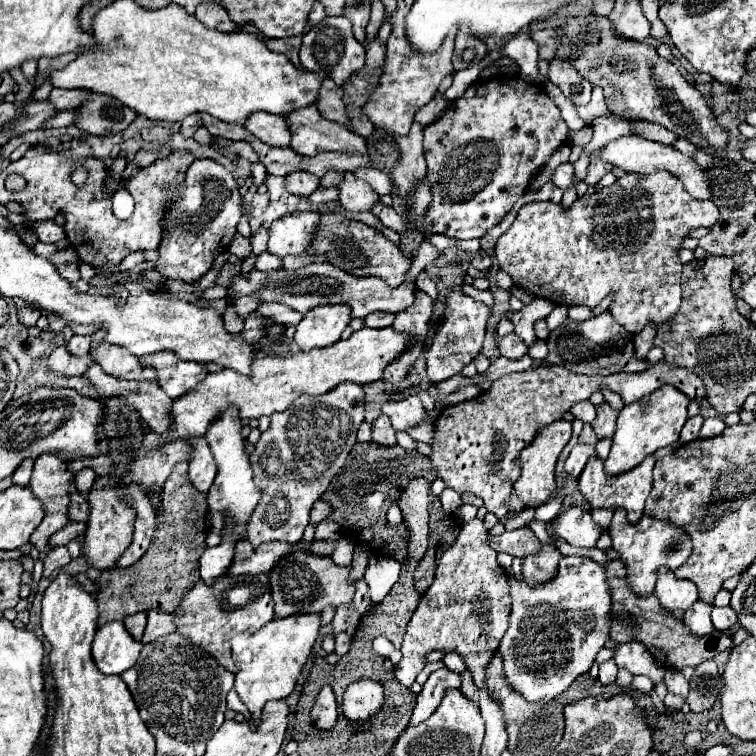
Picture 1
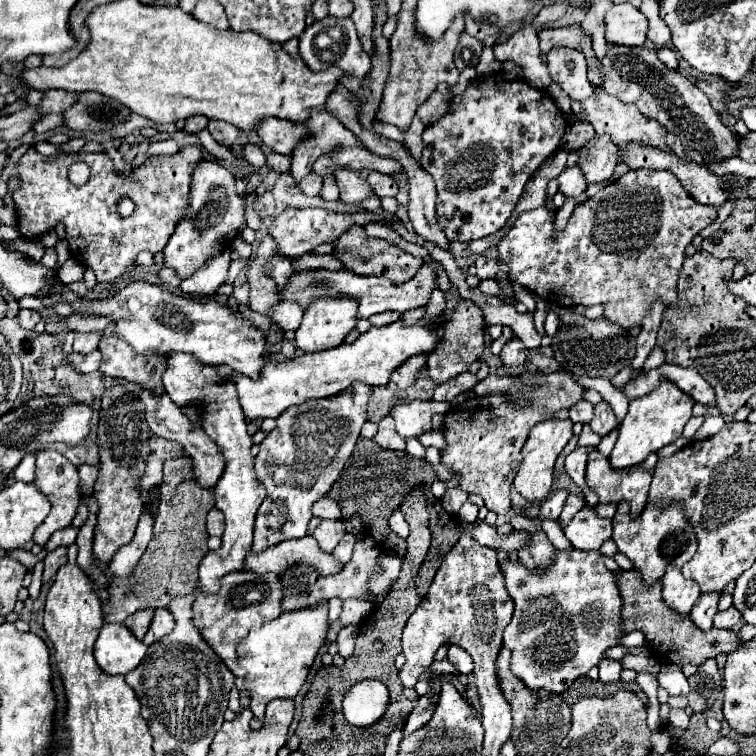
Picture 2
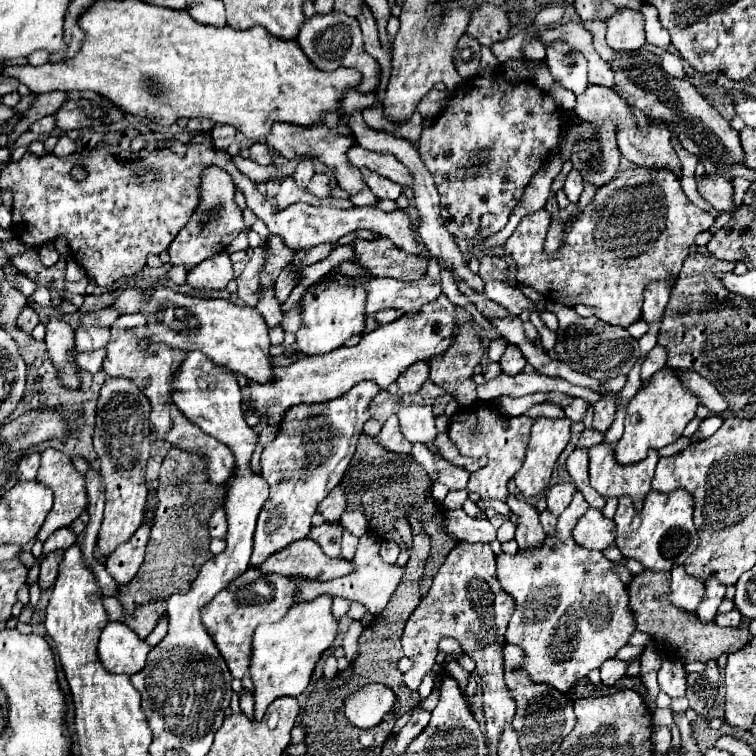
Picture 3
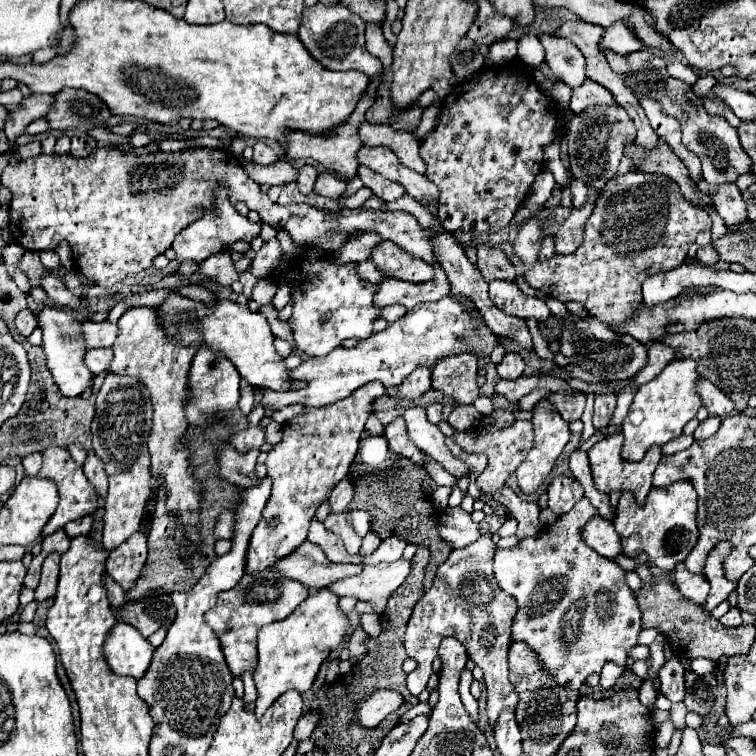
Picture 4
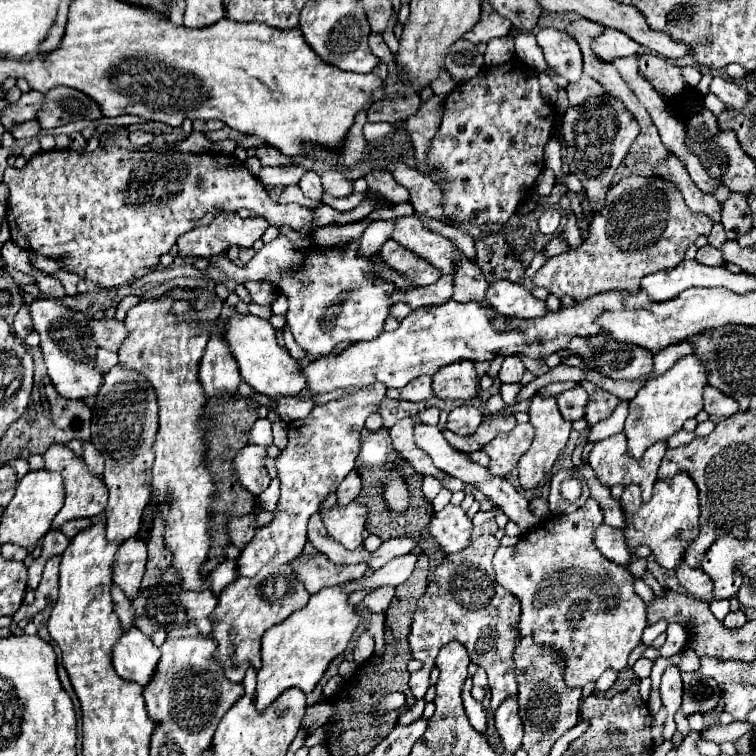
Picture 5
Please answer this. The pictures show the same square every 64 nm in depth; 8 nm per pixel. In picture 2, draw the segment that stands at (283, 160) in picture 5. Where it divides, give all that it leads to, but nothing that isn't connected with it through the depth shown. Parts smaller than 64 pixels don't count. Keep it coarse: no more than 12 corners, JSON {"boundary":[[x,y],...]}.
{"boundary":[[258,144],[244,146],[244,158],[262,168],[266,156]]}

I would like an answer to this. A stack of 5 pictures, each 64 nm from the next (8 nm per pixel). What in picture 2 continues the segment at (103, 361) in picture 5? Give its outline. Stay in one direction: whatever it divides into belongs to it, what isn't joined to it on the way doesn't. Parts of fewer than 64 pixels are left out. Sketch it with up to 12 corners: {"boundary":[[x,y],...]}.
{"boundary":[[100,352],[70,354],[66,364],[88,374],[100,366]]}

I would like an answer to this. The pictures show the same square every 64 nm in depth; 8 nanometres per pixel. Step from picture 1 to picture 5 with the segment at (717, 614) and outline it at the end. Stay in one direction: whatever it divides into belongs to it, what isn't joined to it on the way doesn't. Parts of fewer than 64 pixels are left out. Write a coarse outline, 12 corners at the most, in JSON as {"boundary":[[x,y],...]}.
{"boundary":[[742,610],[730,612],[724,626],[730,630],[744,626],[746,614]]}

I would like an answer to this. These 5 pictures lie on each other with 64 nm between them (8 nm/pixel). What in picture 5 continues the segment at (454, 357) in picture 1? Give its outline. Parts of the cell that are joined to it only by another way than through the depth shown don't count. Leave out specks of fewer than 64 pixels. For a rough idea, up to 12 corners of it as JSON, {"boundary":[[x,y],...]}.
{"boundary":[[470,360],[450,364],[432,378],[434,396],[468,400],[478,378]]}

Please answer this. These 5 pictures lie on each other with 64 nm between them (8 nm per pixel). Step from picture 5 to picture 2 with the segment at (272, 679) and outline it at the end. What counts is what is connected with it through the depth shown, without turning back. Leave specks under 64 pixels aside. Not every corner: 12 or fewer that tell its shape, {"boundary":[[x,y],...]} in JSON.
{"boundary":[[328,602],[238,642],[250,710],[294,698],[328,636]]}

